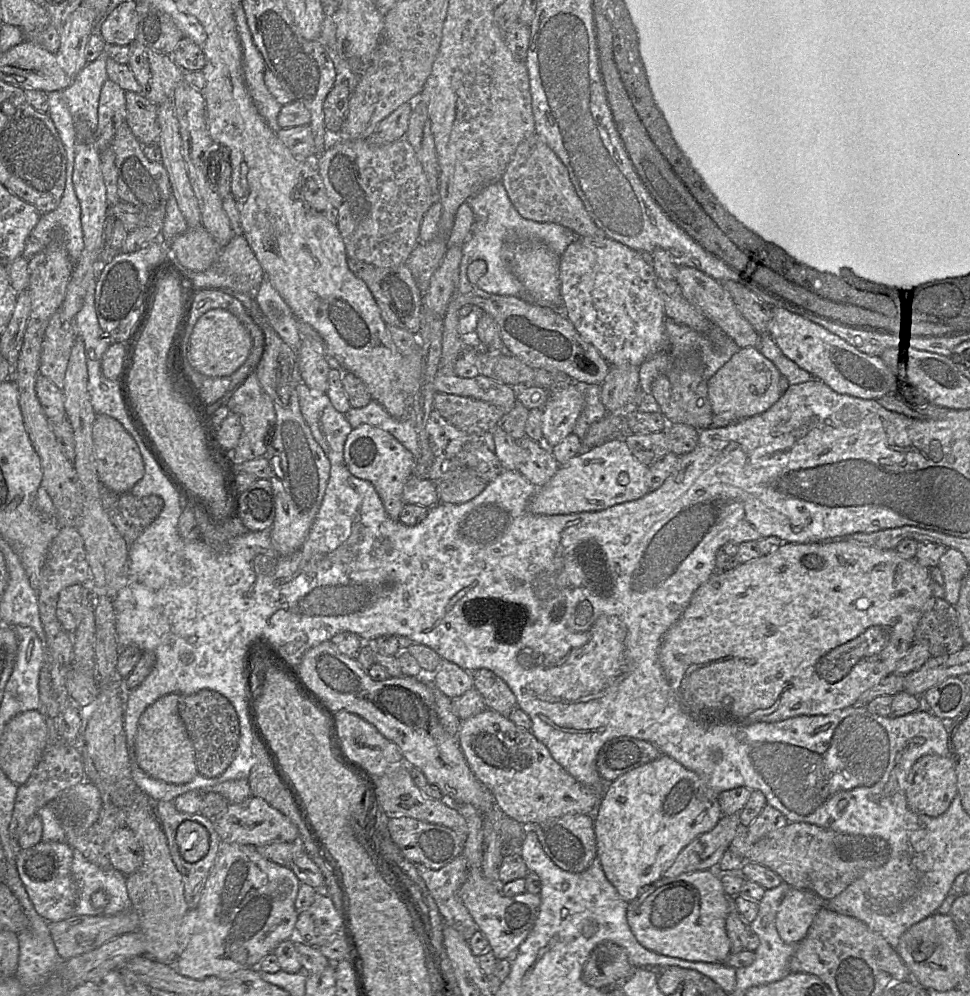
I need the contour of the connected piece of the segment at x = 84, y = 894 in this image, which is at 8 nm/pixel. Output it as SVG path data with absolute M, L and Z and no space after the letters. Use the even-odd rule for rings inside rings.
M73 849L71 873L77 888L74 915L114 915L131 908L125 876L114 868L104 869ZM103 890L108 897L104 909L94 909L90 902L91 894Z

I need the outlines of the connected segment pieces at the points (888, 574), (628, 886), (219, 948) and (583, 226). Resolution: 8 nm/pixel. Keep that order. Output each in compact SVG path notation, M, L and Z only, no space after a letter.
M849 541L815 543L783 543L771 553L750 562L739 564L730 571L716 571L707 583L693 595L680 619L664 634L659 661L666 680L683 709L706 722L778 722L802 715L828 715L857 705L859 697L868 689L892 674L897 662L914 643L916 627L933 597L928 568L914 559L906 560L895 550L880 550Z
M668 755L634 768L607 784L594 819L597 856L606 878L629 903L640 891L660 880L680 851L699 835L712 830L723 817L713 792L693 771Z
M220 842L197 905L195 927L186 947L175 960L174 969L182 976L203 979L208 976L225 978L238 970L256 967L280 942L295 935L298 913L294 903L299 885L298 877L289 867L264 858L256 846Z
M536 133L517 146L500 183L522 217L536 222L560 224L577 236L605 236L585 210L569 179L566 167Z

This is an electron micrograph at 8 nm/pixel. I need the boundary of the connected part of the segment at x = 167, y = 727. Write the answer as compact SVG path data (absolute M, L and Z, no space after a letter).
M167 694L140 716L136 734L138 766L150 777L171 784L185 784L197 774L195 751L178 709L179 695Z

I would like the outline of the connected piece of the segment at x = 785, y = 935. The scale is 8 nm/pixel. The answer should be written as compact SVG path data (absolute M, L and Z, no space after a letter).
M791 887L783 896L776 914L775 924L780 938L787 944L800 942L825 903L811 890Z

